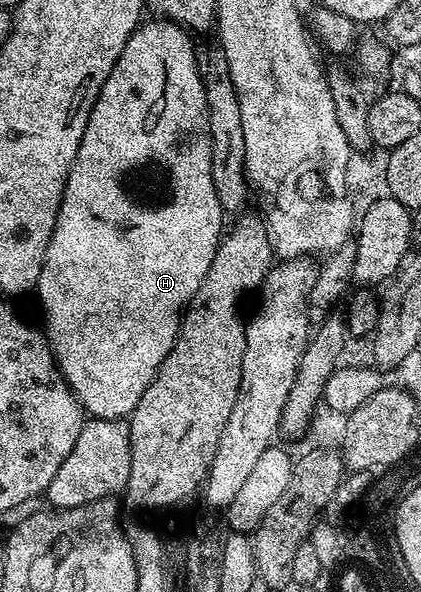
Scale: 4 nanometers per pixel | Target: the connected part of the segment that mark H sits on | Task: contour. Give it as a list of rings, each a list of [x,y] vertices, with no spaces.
[[[145,21],[137,26],[136,31],[128,37],[126,48],[122,48],[122,56],[118,56],[110,76],[106,76],[106,84],[102,84],[98,92],[98,100],[90,112],[86,132],[82,132],[82,144],[78,144],[78,156],[74,156],[74,164],[68,173],[56,227],[50,236],[42,272],[38,276],[34,291],[35,297],[40,297],[40,310],[44,313],[42,330],[48,339],[48,345],[52,347],[52,355],[56,358],[60,375],[67,380],[74,396],[84,407],[85,415],[94,418],[127,419],[138,400],[142,400],[142,392],[150,388],[160,365],[174,348],[180,331],[180,319],[188,303],[198,292],[206,272],[210,272],[210,264],[214,260],[222,231],[225,229],[226,215],[218,204],[218,192],[214,192],[214,176],[210,176],[212,137],[208,127],[204,79],[198,66],[196,70],[193,35],[176,22],[152,21],[156,22]]]

